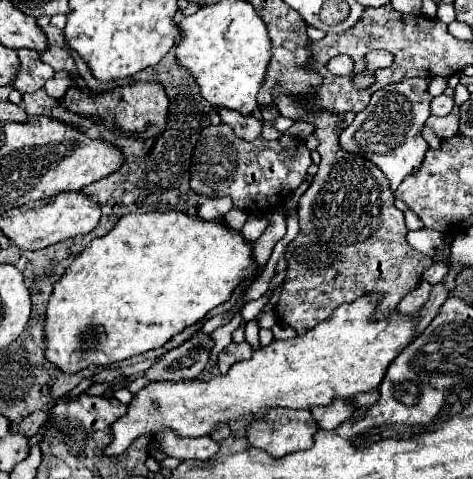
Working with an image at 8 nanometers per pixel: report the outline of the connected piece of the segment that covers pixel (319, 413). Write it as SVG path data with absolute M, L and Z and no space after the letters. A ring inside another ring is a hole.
M334 399L334 403L328 407L312 409L312 415L318 421L320 429L336 429L340 423L350 419L352 413L354 413L354 407L350 405L350 401L344 401L344 399Z

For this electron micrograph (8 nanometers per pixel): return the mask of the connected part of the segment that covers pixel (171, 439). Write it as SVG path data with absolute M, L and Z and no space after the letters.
M164 431L156 435L156 441L160 443L160 449L168 457L178 457L178 459L206 461L218 453L218 443L212 441L208 435L192 439L192 437L180 437L176 433Z

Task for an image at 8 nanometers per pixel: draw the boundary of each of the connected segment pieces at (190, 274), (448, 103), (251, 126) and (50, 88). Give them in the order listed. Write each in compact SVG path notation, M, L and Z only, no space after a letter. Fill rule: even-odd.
M170 209L170 211L152 211L152 213L130 213L124 215L116 227L112 231L108 231L104 237L94 239L70 265L70 269L62 275L58 287L54 287L48 307L46 307L46 357L48 361L52 361L56 367L60 367L64 373L78 373L86 367L106 367L124 359L130 359L134 355L146 353L150 349L158 349L162 347L170 337L174 337L176 333L180 333L182 329L198 323L204 319L204 315L218 307L220 303L228 301L230 295L234 293L234 289L244 283L246 279L250 279L250 275L254 275L254 259L250 259L250 247L252 243L246 241L242 237L240 231L230 229L224 221L204 221L198 219L198 215L190 215L186 211L178 211L178 209Z
M438 95L438 97L432 99L430 107L432 107L432 113L436 117L444 117L444 115L448 115L454 109L454 99L448 97L448 95Z
M220 107L218 113L222 117L222 123L230 125L238 137L242 137L246 141L254 141L260 135L262 125L260 125L260 121L256 117L244 117L242 113L230 111L226 107Z
M58 71L58 73L54 73L54 77L52 79L48 79L46 81L46 93L50 93L54 99L62 99L64 97L64 93L66 93L66 89L70 87L70 79L68 79L70 75L62 75L62 71Z

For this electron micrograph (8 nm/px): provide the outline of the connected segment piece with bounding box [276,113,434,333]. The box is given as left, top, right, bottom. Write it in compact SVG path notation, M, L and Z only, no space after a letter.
M308 113L302 119L316 125L314 135L320 139L320 145L316 149L320 153L320 165L318 173L312 177L308 191L300 197L298 203L300 233L288 245L288 275L280 293L280 301L276 305L278 321L292 325L298 333L310 331L320 321L328 319L334 307L338 307L340 303L350 303L352 299L358 299L364 293L382 293L384 297L380 301L378 313L392 311L402 301L402 297L420 283L422 273L434 263L432 257L422 255L420 251L414 251L414 247L408 245L404 213L394 207L394 193L388 185L386 175L368 159L340 149L340 133L336 133L334 129L342 117L330 113Z

